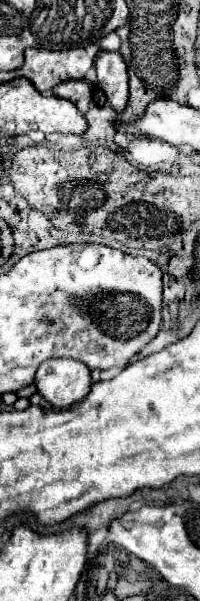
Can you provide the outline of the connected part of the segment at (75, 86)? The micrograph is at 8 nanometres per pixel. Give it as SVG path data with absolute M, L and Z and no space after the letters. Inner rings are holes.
M88 79L66 81L66 83L56 85L52 89L52 93L56 97L62 97L62 99L68 99L70 103L74 103L80 113L86 113L90 107L90 101L92 101L92 83Z

